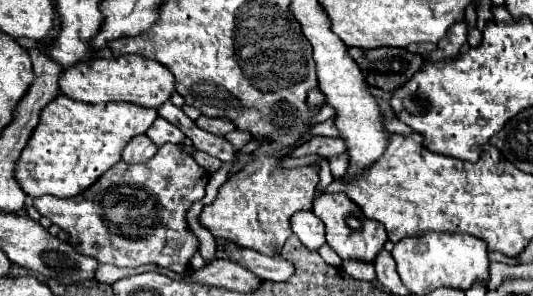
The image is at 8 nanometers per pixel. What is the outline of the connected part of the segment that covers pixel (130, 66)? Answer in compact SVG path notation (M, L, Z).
M121 55L121 57L97 57L89 61L81 61L69 67L59 79L61 91L85 103L107 103L107 101L129 101L141 107L159 109L175 91L173 73L161 65L159 61L147 59L143 55Z

